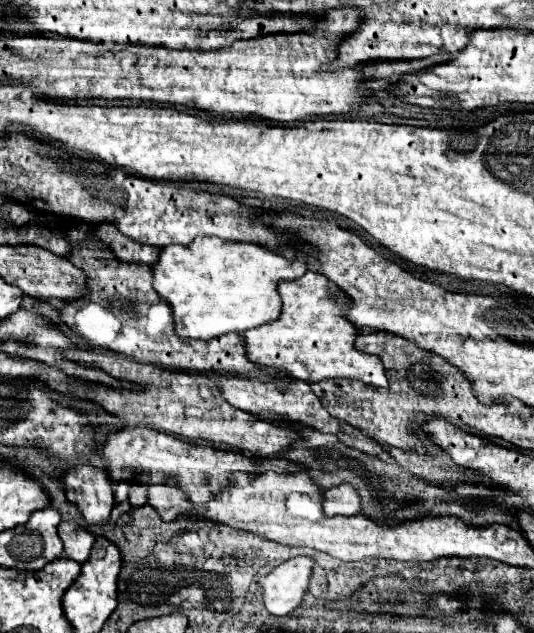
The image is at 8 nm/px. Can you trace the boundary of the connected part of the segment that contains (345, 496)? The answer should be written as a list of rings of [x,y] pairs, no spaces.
[[[341,484],[331,488],[323,496],[323,512],[325,516],[353,516],[361,508],[357,492],[349,484]]]

